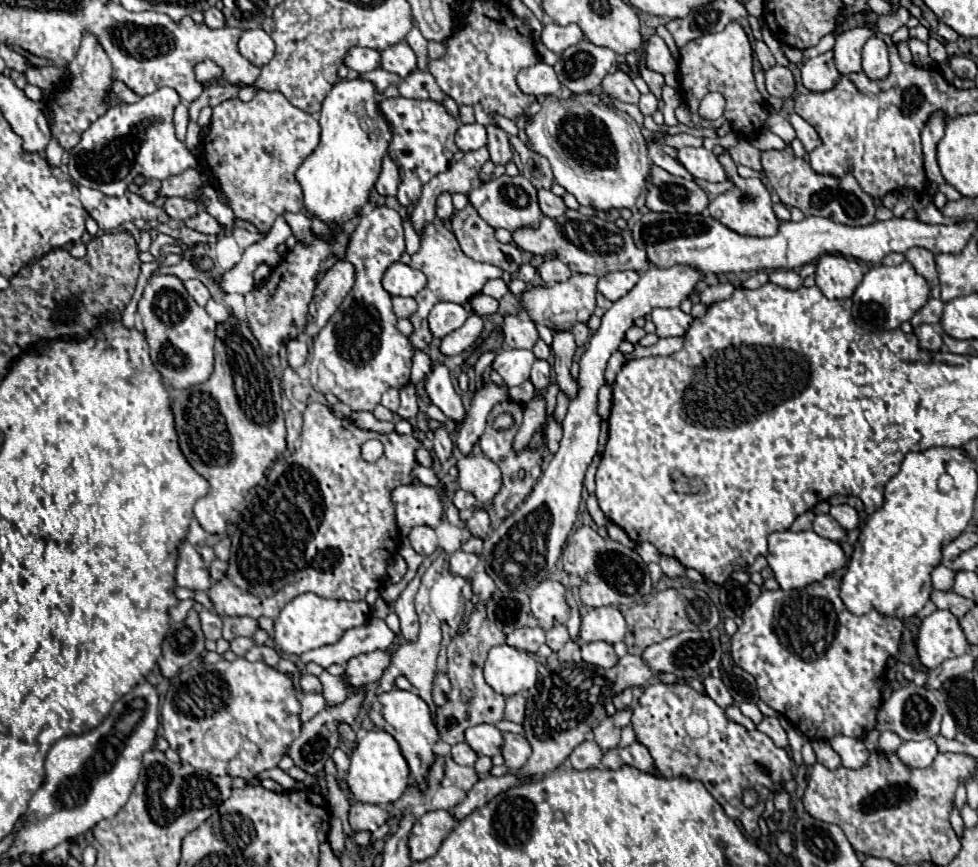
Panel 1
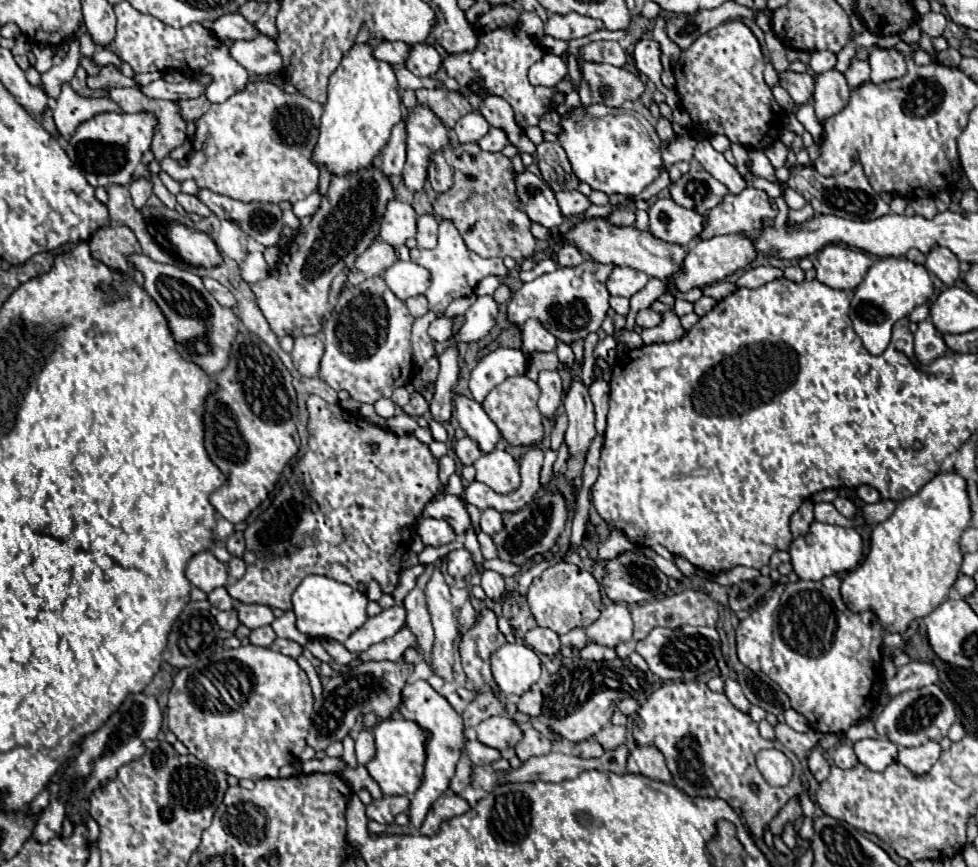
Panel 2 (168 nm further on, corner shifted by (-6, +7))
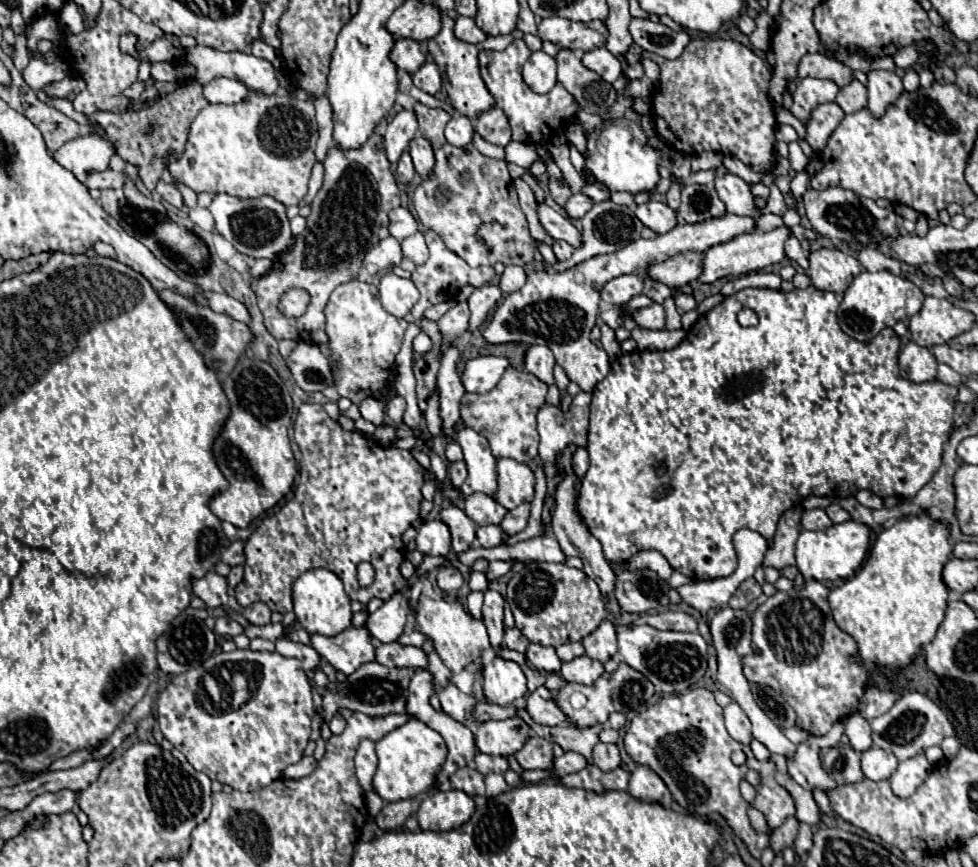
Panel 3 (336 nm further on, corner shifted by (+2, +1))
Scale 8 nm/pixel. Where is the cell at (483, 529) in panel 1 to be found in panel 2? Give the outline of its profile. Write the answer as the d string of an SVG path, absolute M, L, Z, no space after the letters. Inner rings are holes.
M494 508L484 510L480 518L480 526L482 526L482 532L486 532L488 536L494 536L502 528L502 514L496 512Z

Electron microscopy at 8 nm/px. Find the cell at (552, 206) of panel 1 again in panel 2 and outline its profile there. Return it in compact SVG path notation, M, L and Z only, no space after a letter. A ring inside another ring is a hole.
M578 190L558 192L556 194L556 200L558 200L558 206L560 206L560 210L562 210L562 214L566 218L568 216L576 216L576 214L584 214L592 206L592 202L588 200L588 196L584 196Z

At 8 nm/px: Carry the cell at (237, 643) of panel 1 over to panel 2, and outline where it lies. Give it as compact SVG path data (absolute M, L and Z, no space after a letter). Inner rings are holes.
M262 626L262 628L256 628L252 630L250 634L250 642L256 644L256 646L272 646L272 642L276 640L276 634L270 626Z

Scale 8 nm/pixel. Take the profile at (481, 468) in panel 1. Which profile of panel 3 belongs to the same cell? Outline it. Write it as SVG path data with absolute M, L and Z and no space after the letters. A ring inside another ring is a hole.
M500 458L496 462L498 488L494 500L504 508L512 510L520 502L530 502L534 498L534 474L526 464L520 464L512 458Z

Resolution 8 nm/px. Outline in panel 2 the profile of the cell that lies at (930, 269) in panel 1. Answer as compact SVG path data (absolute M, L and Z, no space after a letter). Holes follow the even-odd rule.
M934 248L926 256L926 268L936 274L946 286L952 286L960 276L960 262L948 248Z

